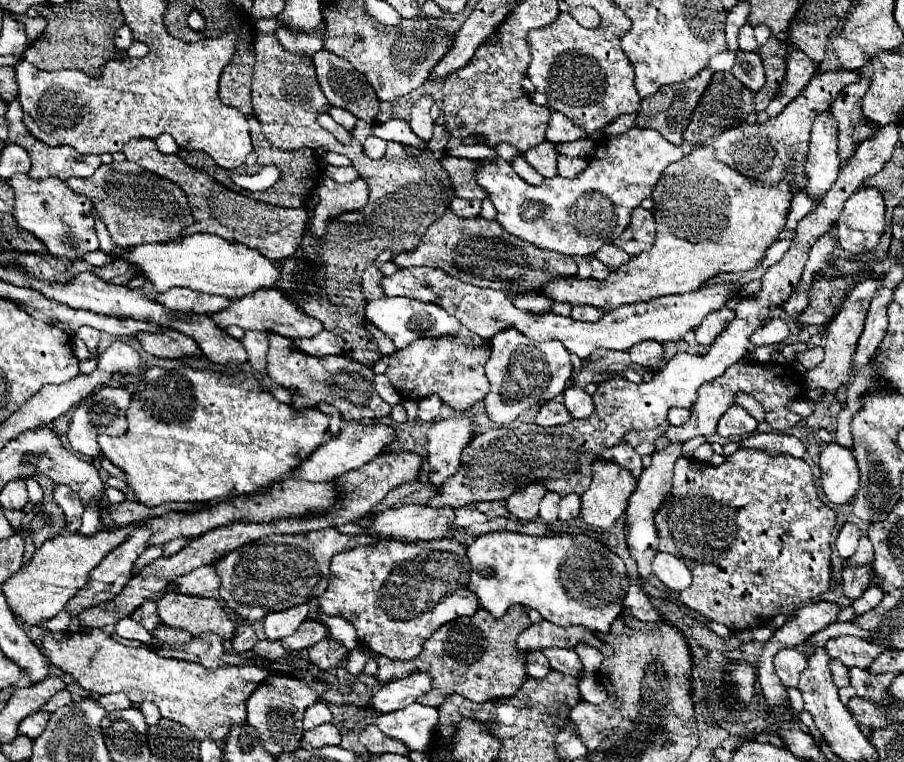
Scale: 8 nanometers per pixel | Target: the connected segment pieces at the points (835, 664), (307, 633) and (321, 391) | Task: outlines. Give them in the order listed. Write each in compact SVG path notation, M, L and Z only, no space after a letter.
M830 659L830 671L834 673L834 685L838 685L838 687L850 685L850 677L848 677L848 667L846 665L842 665L840 661Z
M306 619L294 635L282 639L282 647L288 649L288 651L302 651L302 649L308 649L308 647L316 645L324 637L326 637L326 627L318 621Z
M268 333L268 339L268 377L280 387L294 391L292 407L296 411L316 407L318 403L330 403L346 421L368 421L390 415L392 407L380 399L378 391L374 389L374 373L366 365L344 355L310 357L306 353L294 351L290 339L276 333Z

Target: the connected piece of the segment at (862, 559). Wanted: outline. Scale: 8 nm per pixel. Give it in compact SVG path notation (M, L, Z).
M862 535L856 553L854 553L850 559L842 561L842 565L844 565L844 567L862 567L862 565L870 565L872 559L874 559L874 551L872 551L870 539L868 539L866 535Z

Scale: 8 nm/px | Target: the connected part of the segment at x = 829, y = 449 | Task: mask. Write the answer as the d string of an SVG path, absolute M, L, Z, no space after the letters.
M828 443L820 453L820 483L830 503L848 503L858 491L858 479L860 475L852 451L838 443Z

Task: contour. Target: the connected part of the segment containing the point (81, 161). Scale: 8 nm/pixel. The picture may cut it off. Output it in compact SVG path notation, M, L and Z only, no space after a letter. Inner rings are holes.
M14 97L10 103L8 103L8 113L6 113L6 119L8 119L8 133L10 133L10 141L12 143L18 143L20 147L24 147L32 159L32 169L30 169L30 179L46 179L46 177L58 177L58 179L70 179L70 177L90 177L94 175L94 171L102 165L100 157L98 155L80 155L78 151L70 149L70 147L50 147L42 141L38 141L36 137L32 137L22 121L22 109L20 109L20 103L18 103L18 97Z

